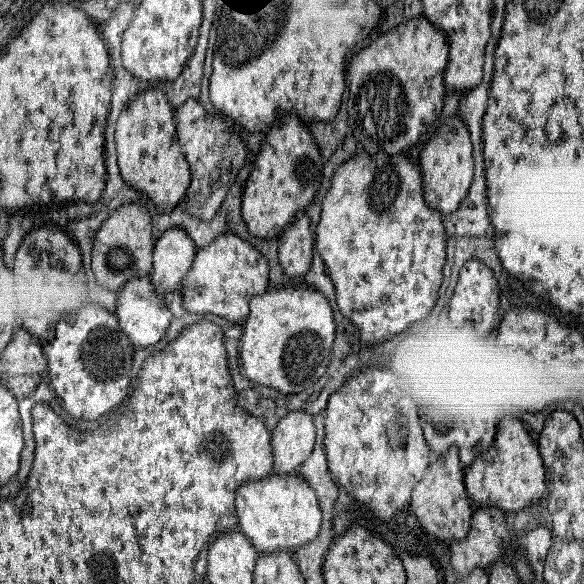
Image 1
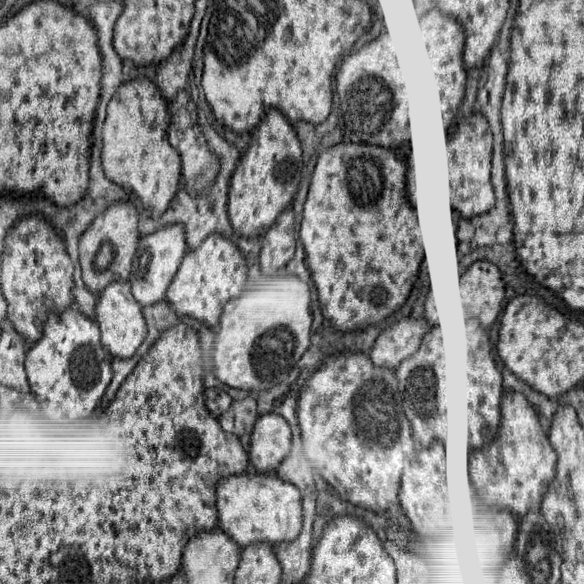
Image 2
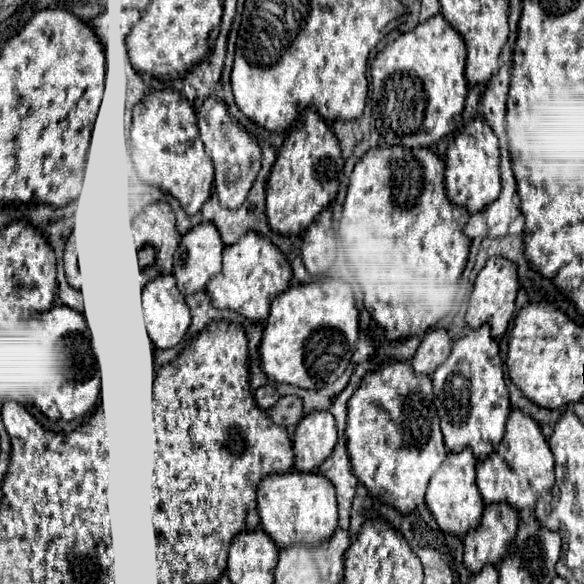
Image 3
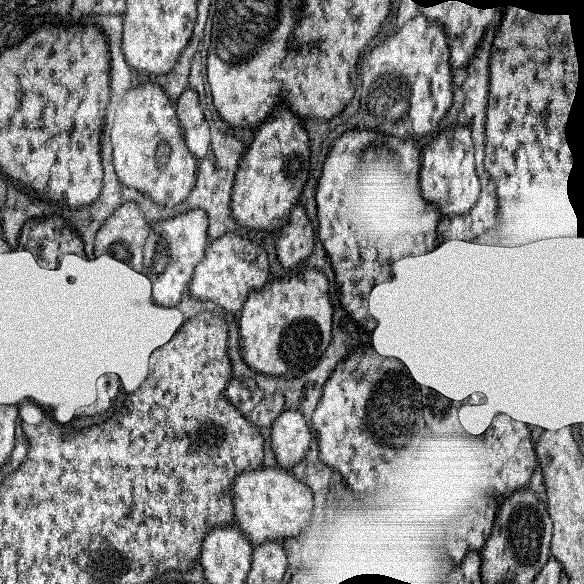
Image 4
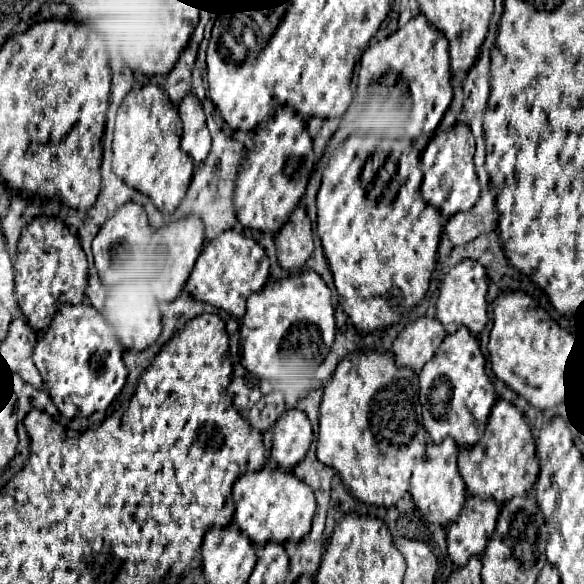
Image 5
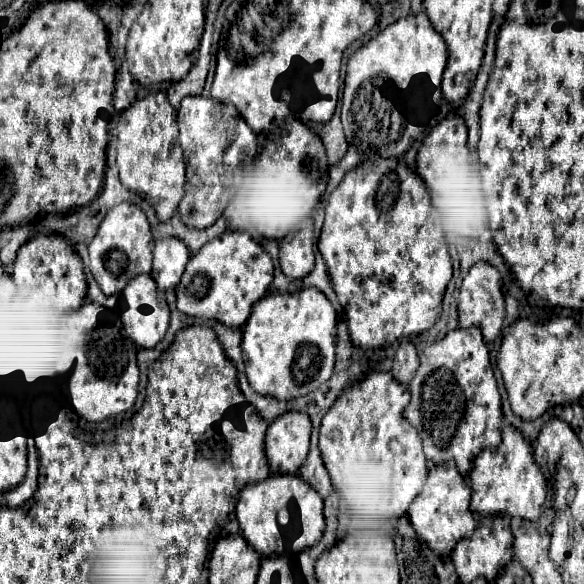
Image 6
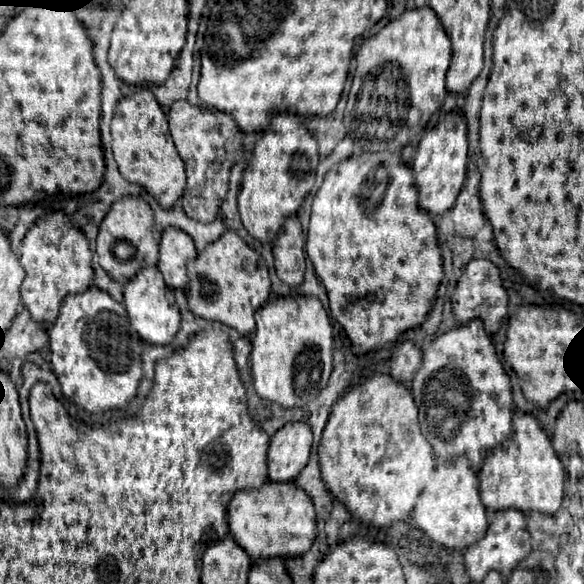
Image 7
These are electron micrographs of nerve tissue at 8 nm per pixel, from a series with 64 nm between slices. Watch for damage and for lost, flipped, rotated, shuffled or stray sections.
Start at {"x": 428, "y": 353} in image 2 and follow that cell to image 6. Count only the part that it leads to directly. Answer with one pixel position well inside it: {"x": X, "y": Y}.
{"x": 456, "y": 406}

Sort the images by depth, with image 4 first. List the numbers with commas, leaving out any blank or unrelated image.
4, 5, 2, 3, 1, 7, 6

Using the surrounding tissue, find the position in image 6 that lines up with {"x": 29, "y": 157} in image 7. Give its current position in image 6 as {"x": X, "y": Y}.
{"x": 29, "y": 166}

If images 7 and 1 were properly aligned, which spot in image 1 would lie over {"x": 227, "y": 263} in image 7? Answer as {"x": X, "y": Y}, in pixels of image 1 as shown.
{"x": 224, "y": 260}

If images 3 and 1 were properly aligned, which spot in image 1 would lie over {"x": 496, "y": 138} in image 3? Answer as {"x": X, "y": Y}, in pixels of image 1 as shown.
{"x": 473, "y": 139}

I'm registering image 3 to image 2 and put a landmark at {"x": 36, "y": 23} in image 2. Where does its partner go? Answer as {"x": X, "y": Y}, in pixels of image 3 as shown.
{"x": 43, "y": 38}

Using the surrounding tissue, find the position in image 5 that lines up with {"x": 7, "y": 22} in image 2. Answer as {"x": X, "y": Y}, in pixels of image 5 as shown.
{"x": 18, "y": 37}

